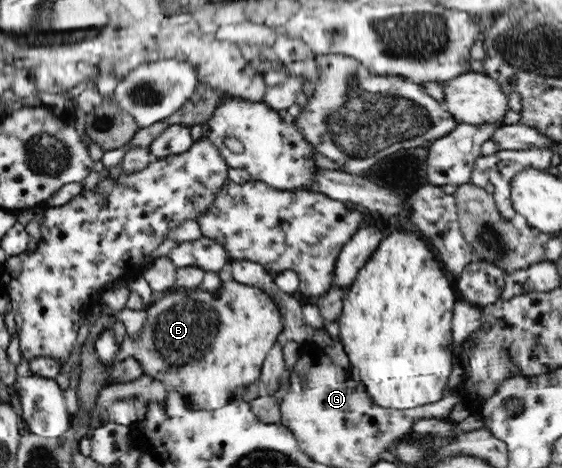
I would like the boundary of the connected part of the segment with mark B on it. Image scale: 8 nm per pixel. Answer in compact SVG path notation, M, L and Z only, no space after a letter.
M234 280L220 282L208 293L202 293L198 289L180 289L170 296L159 295L155 302L146 308L148 318L142 330L142 338L132 340L125 336L119 350L120 354L124 359L131 357L137 359L143 365L145 374L162 382L171 380L172 384L176 385L176 391L188 395L194 407L202 410L221 407L228 399L242 398L242 388L250 382L259 380L261 366L276 344L278 334L284 328L282 309L271 294Z

